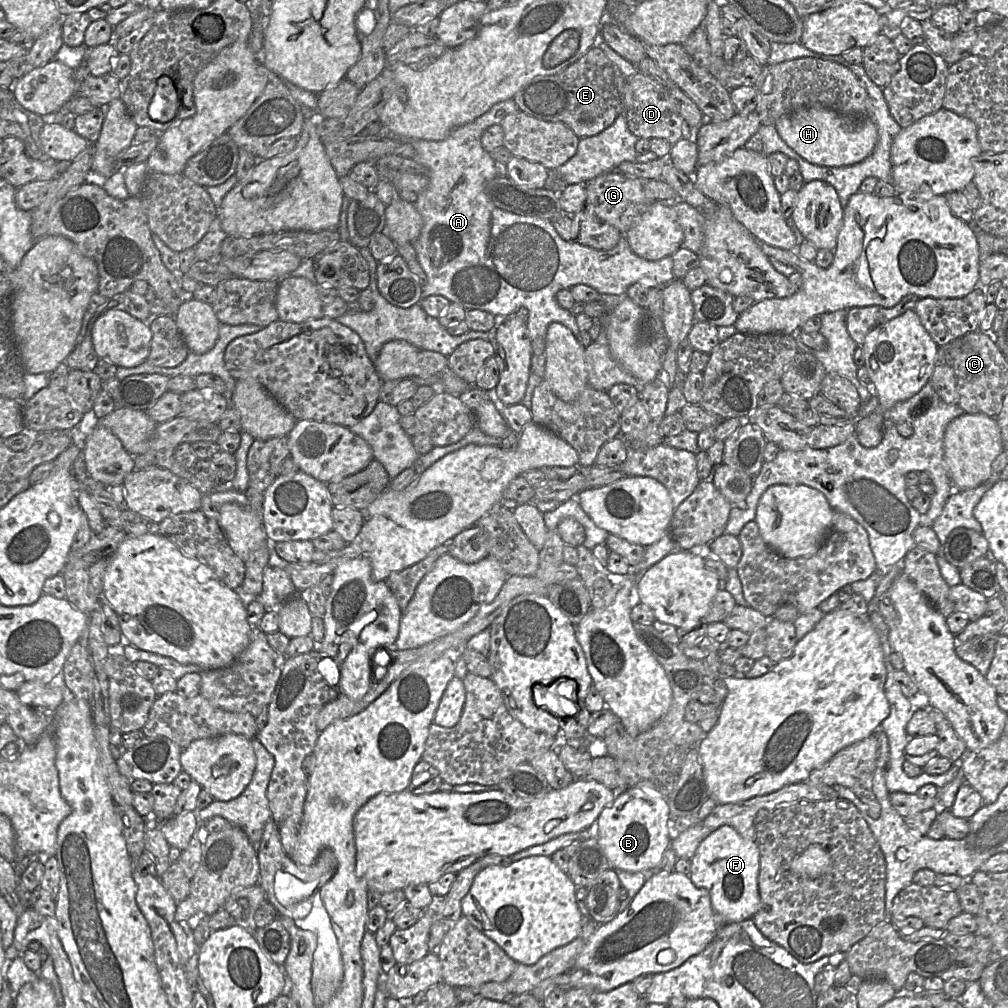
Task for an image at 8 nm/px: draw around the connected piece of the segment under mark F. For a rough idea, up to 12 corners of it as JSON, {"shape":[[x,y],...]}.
{"shape":[[723,825],[701,841],[689,878],[724,923],[760,907],[759,849]]}

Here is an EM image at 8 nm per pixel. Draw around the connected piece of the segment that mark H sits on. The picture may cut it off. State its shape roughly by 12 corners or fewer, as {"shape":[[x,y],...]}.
{"shape":[[807,107],[774,124],[811,164],[842,167],[878,142],[869,117]]}

